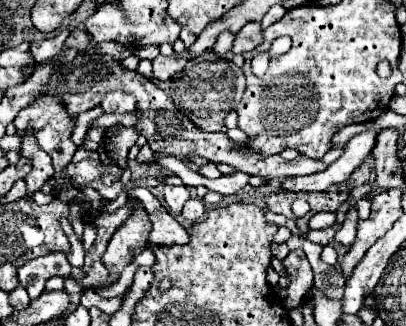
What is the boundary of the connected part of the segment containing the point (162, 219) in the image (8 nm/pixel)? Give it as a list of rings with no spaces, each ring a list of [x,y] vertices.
[[[134,186],[128,190],[128,196],[136,198],[152,220],[152,236],[150,244],[154,246],[174,246],[174,244],[188,244],[188,232],[170,216],[170,212],[150,194],[144,186]]]

